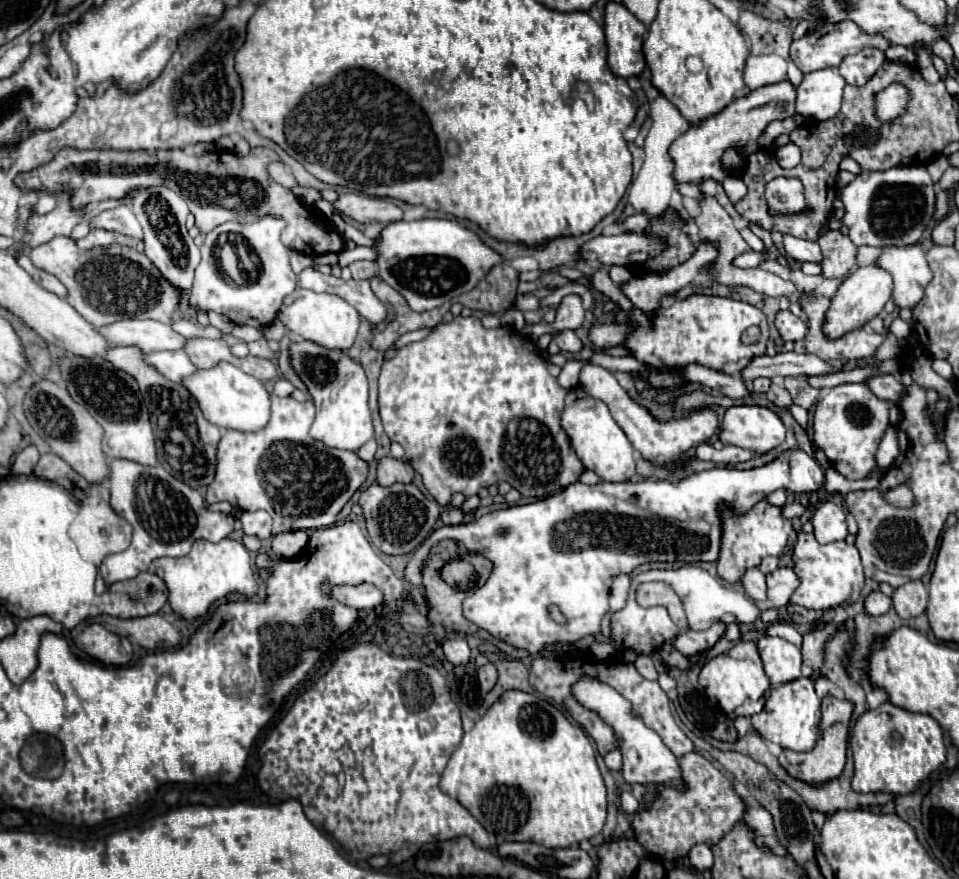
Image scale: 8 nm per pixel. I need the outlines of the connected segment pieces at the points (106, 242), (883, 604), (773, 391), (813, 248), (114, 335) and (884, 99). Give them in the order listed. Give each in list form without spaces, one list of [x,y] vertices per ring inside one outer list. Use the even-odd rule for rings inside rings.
[[[91,230],[85,238],[79,238],[77,240],[77,246],[81,250],[89,250],[89,248],[95,248],[95,246],[111,246],[113,244],[113,232],[107,232],[107,230]]]
[[[873,590],[867,598],[865,598],[865,612],[871,616],[881,616],[891,608],[891,598],[885,596],[879,590]]]
[[[771,384],[769,392],[767,392],[767,398],[775,404],[775,406],[783,406],[783,408],[789,408],[791,406],[791,396],[787,392],[785,386],[779,386],[779,384]]]
[[[785,234],[783,246],[785,246],[787,254],[791,258],[795,258],[797,262],[817,262],[817,264],[821,264],[821,260],[823,260],[823,252],[821,252],[821,246],[817,242],[799,240],[799,238]]]
[[[121,320],[119,324],[109,324],[99,330],[111,344],[135,344],[145,352],[181,350],[187,342],[169,324],[157,320]]]
[[[891,84],[889,88],[885,88],[883,92],[879,92],[875,96],[875,106],[877,106],[877,116],[885,122],[897,118],[903,114],[905,104],[907,104],[907,88],[903,88],[901,84]]]

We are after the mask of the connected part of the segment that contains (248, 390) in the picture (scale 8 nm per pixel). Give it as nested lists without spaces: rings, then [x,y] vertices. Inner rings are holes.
[[[217,364],[209,370],[197,370],[195,376],[183,380],[183,386],[187,386],[189,392],[199,400],[203,416],[207,416],[207,420],[219,428],[259,432],[271,418],[271,396],[265,384],[233,364]]]

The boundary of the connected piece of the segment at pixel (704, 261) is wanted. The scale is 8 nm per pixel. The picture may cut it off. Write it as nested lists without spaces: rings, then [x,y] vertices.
[[[701,242],[697,252],[685,264],[679,264],[663,274],[647,272],[643,276],[631,278],[629,282],[623,284],[621,290],[629,296],[629,300],[641,312],[645,312],[645,316],[655,318],[655,312],[661,308],[663,298],[677,292],[679,288],[691,284],[693,276],[699,274],[703,266],[715,262],[715,258],[717,258],[715,246],[709,242]]]

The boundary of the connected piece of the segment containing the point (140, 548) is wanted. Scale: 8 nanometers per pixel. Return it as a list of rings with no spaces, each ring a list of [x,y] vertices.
[[[111,460],[111,506],[133,526],[133,538],[127,550],[109,554],[103,558],[99,573],[103,574],[105,582],[127,580],[145,572],[155,558],[161,556],[187,556],[195,540],[221,542],[233,532],[235,518],[223,512],[209,512],[201,494],[175,480],[163,466],[141,466],[131,460]]]

